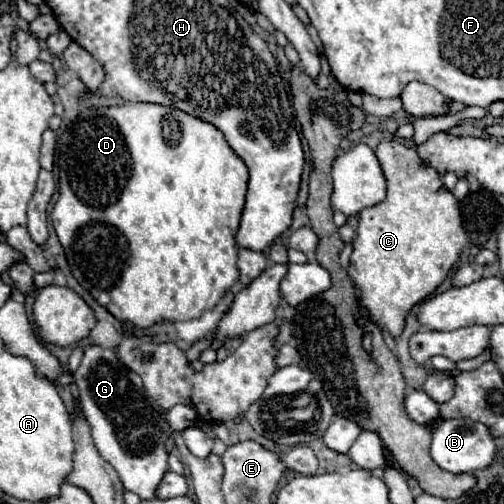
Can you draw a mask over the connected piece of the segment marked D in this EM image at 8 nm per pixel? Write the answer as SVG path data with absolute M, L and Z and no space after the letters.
M124 103L124 105L118 105L118 107L90 107L90 109L82 109L78 113L78 117L66 127L66 131L60 135L58 139L58 167L60 167L60 197L54 205L54 211L52 211L52 225L58 233L58 239L66 251L66 259L70 263L70 269L72 269L72 275L76 277L76 281L92 293L92 297L102 305L106 307L114 317L118 317L120 321L128 321L132 323L134 327L150 327L162 319L168 319L168 321L188 321L188 319L196 319L200 317L206 309L212 309L218 299L232 287L236 285L238 281L238 267L236 267L236 261L238 261L238 247L234 243L234 237L238 233L238 223L240 223L240 217L242 217L242 207L246 203L246 179L250 177L248 171L246 171L246 163L242 163L242 159L238 155L234 155L234 149L226 143L222 131L218 131L218 127L214 127L212 123L200 119L200 117L192 117L176 107L170 107L170 105L156 105L156 103Z

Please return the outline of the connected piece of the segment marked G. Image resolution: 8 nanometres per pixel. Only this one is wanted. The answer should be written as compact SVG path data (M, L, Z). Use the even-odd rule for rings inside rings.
M98 345L86 347L82 363L72 375L96 449L116 469L126 491L136 493L140 499L154 501L156 489L168 471L166 439L170 429L164 411L144 391L142 379L120 363L114 349Z

